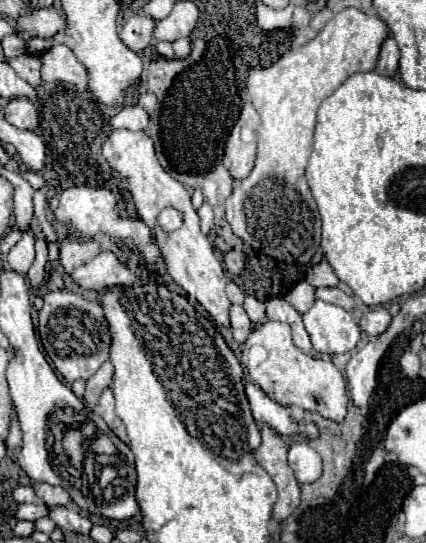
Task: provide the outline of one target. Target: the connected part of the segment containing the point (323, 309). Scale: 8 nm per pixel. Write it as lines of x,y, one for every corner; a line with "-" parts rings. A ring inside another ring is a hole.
316,300
314,306
304,312
302,320
314,350
320,354
344,354
360,342
360,328
352,312
340,306

